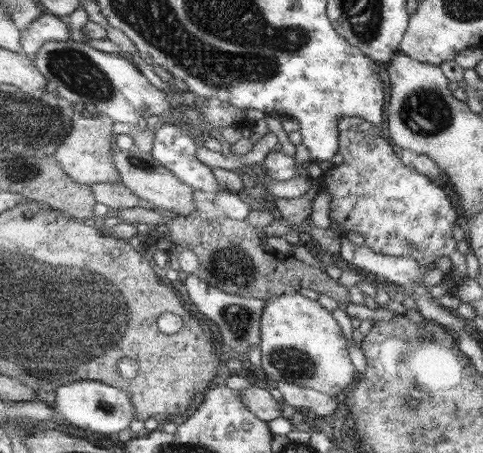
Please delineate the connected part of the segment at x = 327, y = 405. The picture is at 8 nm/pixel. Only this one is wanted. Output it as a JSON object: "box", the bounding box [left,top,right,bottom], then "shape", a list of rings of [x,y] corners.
{"box":[277,380,339,419],"shape":[[[281,380],[277,382],[277,388],[282,394],[283,403],[319,419],[331,417],[339,408],[339,402],[334,401],[332,397],[304,384]]]}

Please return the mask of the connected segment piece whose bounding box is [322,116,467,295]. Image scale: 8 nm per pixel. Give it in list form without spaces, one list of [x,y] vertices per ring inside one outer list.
[[[344,116],[338,127],[341,130],[339,151],[344,156],[344,162],[331,166],[325,174],[322,174],[322,188],[332,197],[329,203],[329,218],[332,222],[341,224],[346,231],[359,232],[365,238],[363,244],[379,254],[393,257],[408,256],[418,260],[423,266],[428,266],[429,269],[436,268],[437,258],[447,256],[452,261],[452,267],[445,273],[446,276],[440,284],[445,290],[444,294],[453,294],[456,282],[467,277],[467,260],[464,254],[457,251],[457,240],[453,238],[455,222],[460,219],[455,204],[453,205],[447,192],[441,186],[433,184],[430,176],[415,170],[414,166],[405,166],[395,152],[396,146],[389,144],[381,136],[382,130],[368,120],[358,116]]]

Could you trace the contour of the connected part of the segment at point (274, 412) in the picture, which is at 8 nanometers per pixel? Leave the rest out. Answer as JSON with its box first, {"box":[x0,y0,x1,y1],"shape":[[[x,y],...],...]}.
{"box":[241,383,283,422],"shape":[[[256,383],[244,389],[241,391],[243,403],[261,420],[271,422],[275,418],[283,417],[281,404],[271,396],[271,392],[266,389],[266,386]]]}

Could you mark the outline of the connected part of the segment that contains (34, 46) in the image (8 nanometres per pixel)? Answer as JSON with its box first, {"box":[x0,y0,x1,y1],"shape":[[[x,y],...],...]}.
{"box":[22,12,71,61],"shape":[[[45,12],[22,32],[23,54],[37,61],[38,52],[46,42],[62,41],[69,36],[71,31],[67,19]]]}

